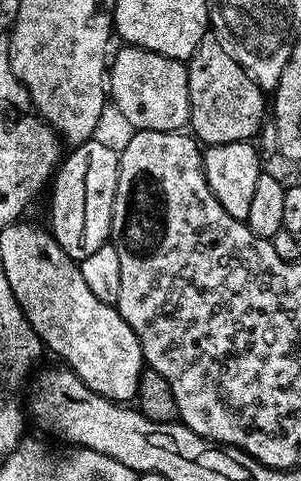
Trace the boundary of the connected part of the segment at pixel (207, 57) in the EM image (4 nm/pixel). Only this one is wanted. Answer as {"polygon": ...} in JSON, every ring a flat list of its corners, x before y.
{"polygon":[[205,33,198,49,194,49,192,58,187,60,188,80,190,81,190,131,201,144,204,145,222,145,223,143,246,143,255,140,255,135,259,133,260,126,266,123,266,93,260,86,252,80,222,49,222,45,216,40,216,36,211,33]]}

